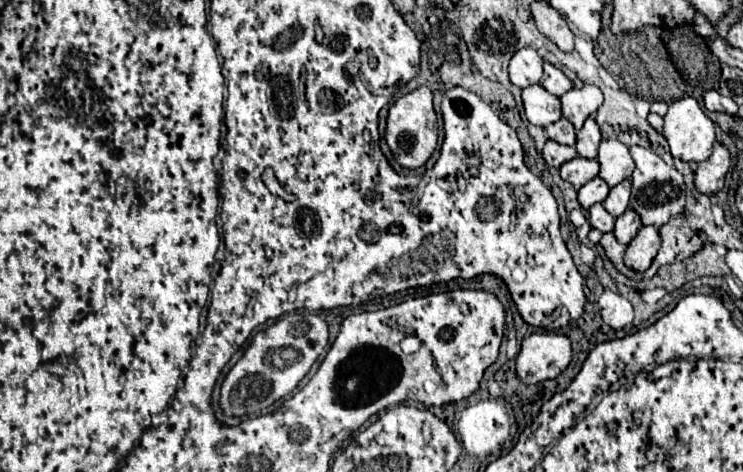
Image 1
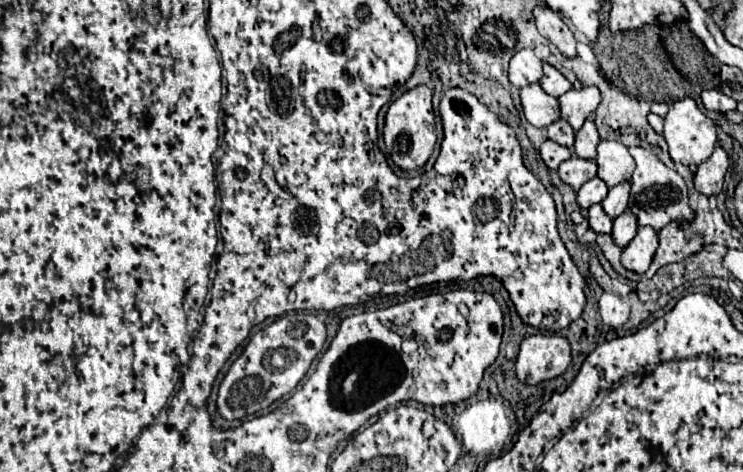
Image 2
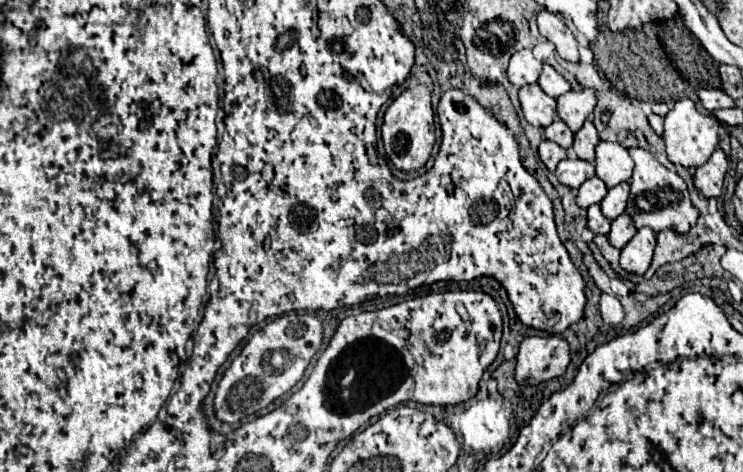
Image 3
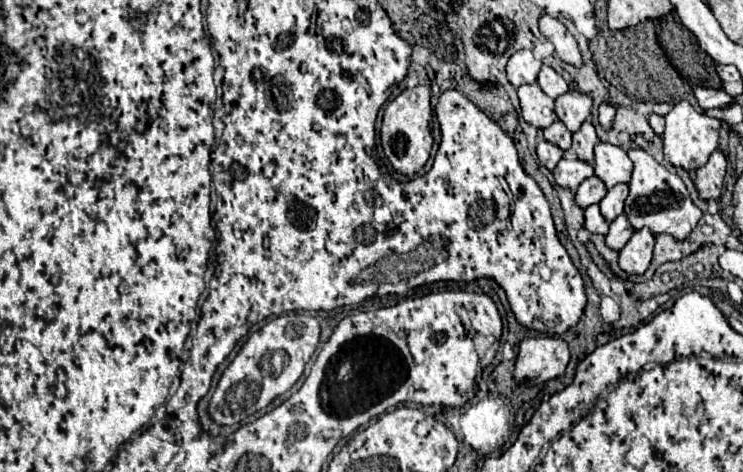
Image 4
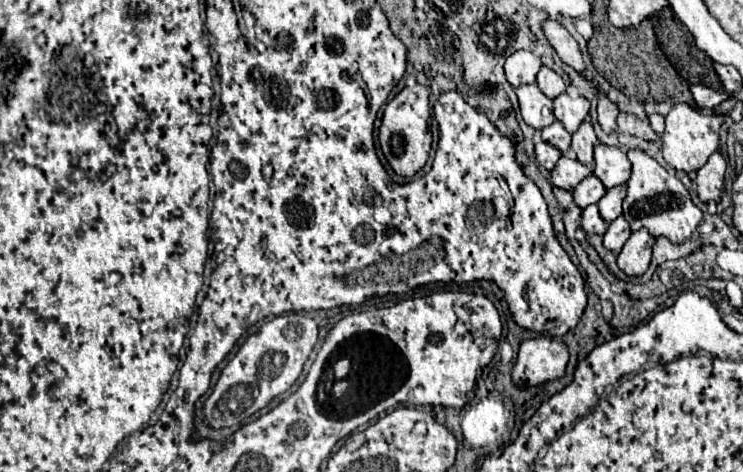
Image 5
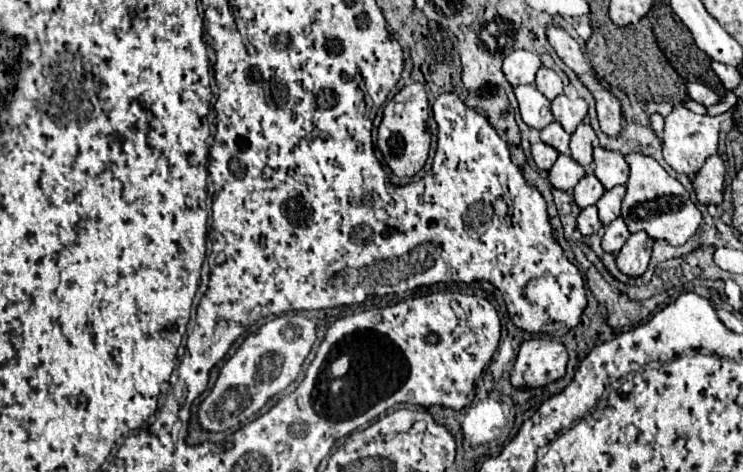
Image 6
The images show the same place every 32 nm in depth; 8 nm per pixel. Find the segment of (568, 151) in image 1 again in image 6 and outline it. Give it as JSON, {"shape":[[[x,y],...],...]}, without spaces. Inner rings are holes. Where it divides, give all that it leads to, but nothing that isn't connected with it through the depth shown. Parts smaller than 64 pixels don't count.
{"shape":[[[538,142],[538,144],[532,144],[530,156],[532,156],[532,160],[536,162],[536,166],[538,166],[540,170],[548,170],[548,168],[556,162],[558,152],[556,152],[552,146],[548,146],[548,144],[544,144],[544,142]]]}

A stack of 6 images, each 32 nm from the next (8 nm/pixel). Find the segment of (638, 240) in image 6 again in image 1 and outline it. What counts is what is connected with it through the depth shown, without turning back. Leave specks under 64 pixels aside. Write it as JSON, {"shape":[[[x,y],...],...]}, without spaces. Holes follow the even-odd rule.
{"shape":[[[642,226],[636,238],[628,244],[624,254],[624,264],[636,272],[646,272],[660,250],[660,234],[652,226]]]}

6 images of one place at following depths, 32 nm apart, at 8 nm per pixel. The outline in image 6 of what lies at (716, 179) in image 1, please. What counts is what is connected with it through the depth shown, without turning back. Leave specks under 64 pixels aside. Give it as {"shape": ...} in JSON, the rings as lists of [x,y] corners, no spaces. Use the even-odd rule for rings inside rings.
{"shape":[[[718,154],[710,156],[694,178],[694,192],[700,204],[722,204],[724,174],[726,168],[722,158]]]}

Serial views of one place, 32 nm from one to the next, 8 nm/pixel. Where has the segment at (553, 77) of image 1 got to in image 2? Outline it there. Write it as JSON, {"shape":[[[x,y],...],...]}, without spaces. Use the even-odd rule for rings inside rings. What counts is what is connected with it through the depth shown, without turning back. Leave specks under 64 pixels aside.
{"shape":[[[544,64],[544,74],[540,78],[540,86],[544,92],[548,92],[554,98],[560,98],[564,92],[572,88],[572,84],[550,64]]]}

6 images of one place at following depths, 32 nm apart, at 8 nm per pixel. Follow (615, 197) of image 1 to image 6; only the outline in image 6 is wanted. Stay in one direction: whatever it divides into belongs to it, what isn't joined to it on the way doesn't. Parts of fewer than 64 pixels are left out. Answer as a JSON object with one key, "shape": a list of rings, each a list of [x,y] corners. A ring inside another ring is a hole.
{"shape":[[[616,186],[612,190],[606,190],[604,196],[598,200],[596,208],[598,208],[600,222],[604,226],[608,226],[612,220],[620,216],[620,204],[624,200],[624,194],[626,194],[626,186]]]}

